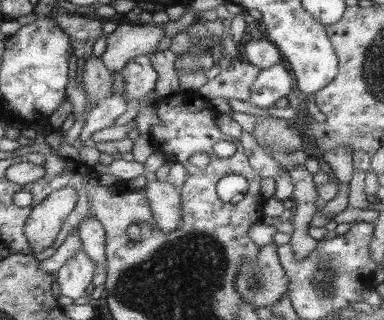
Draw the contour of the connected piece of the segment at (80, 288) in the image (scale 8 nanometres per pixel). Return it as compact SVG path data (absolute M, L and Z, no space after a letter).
M83 249L68 259L58 270L57 282L61 294L73 298L74 301L76 298L84 296L86 287L92 282L94 266L95 264L87 257Z

